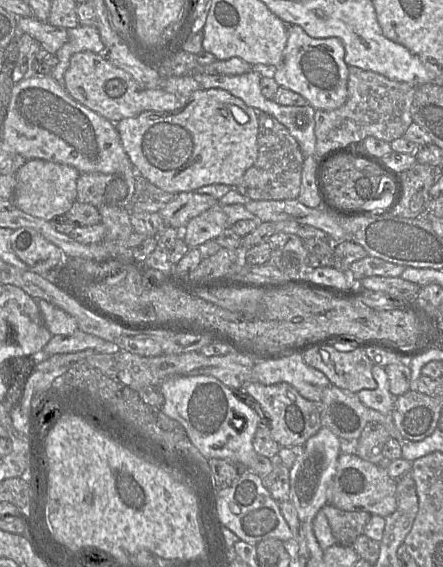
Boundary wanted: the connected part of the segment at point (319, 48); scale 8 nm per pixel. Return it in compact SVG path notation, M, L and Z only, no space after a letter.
M287 25L288 40L284 59L279 67L270 69L280 87L303 96L315 110L340 108L348 97L349 66L345 62L343 42L335 37L312 38L300 26Z

